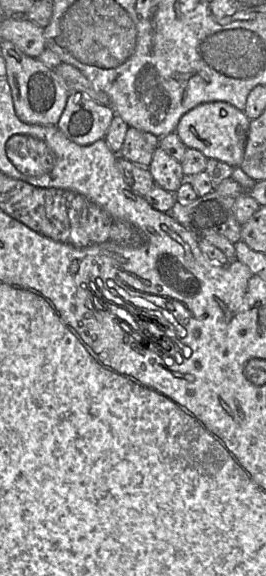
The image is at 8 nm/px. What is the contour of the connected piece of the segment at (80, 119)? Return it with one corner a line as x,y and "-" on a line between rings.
69,92
56,126
71,141
90,145
104,139
114,116
110,105
101,105
80,92

